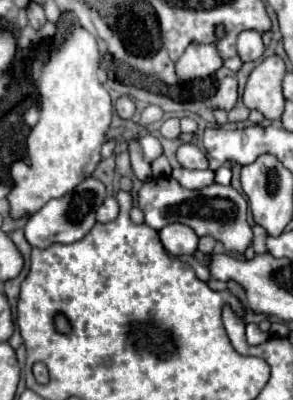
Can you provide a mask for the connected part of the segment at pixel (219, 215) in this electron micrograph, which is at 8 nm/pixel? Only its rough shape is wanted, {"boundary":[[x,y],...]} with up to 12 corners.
{"boundary":[[173,177],[139,191],[145,223],[183,223],[229,253],[253,247],[247,199],[231,185],[185,189]]}

